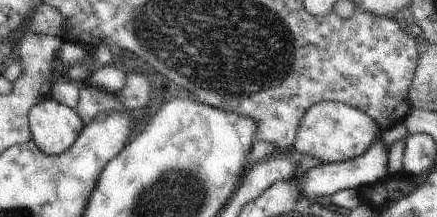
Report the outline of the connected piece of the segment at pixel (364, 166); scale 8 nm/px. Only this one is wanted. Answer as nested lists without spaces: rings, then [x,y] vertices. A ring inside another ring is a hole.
[[[380,136],[374,139],[372,146],[359,157],[344,162],[323,163],[311,169],[304,177],[300,179],[295,177],[295,181],[299,182],[299,193],[302,193],[303,197],[321,201],[323,197],[329,197],[344,189],[361,191],[364,187],[388,179],[388,166],[389,147],[384,145],[384,140]]]

